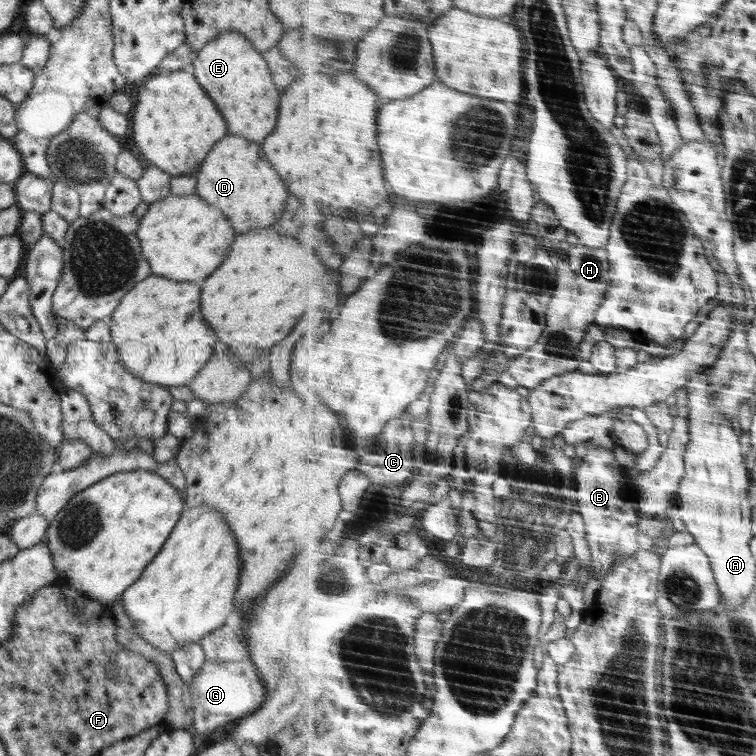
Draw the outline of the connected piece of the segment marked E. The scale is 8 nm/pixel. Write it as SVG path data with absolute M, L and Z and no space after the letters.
M219 34L196 52L191 64L195 79L215 102L230 134L262 142L274 130L282 92L273 83L266 58L260 56L243 34Z

